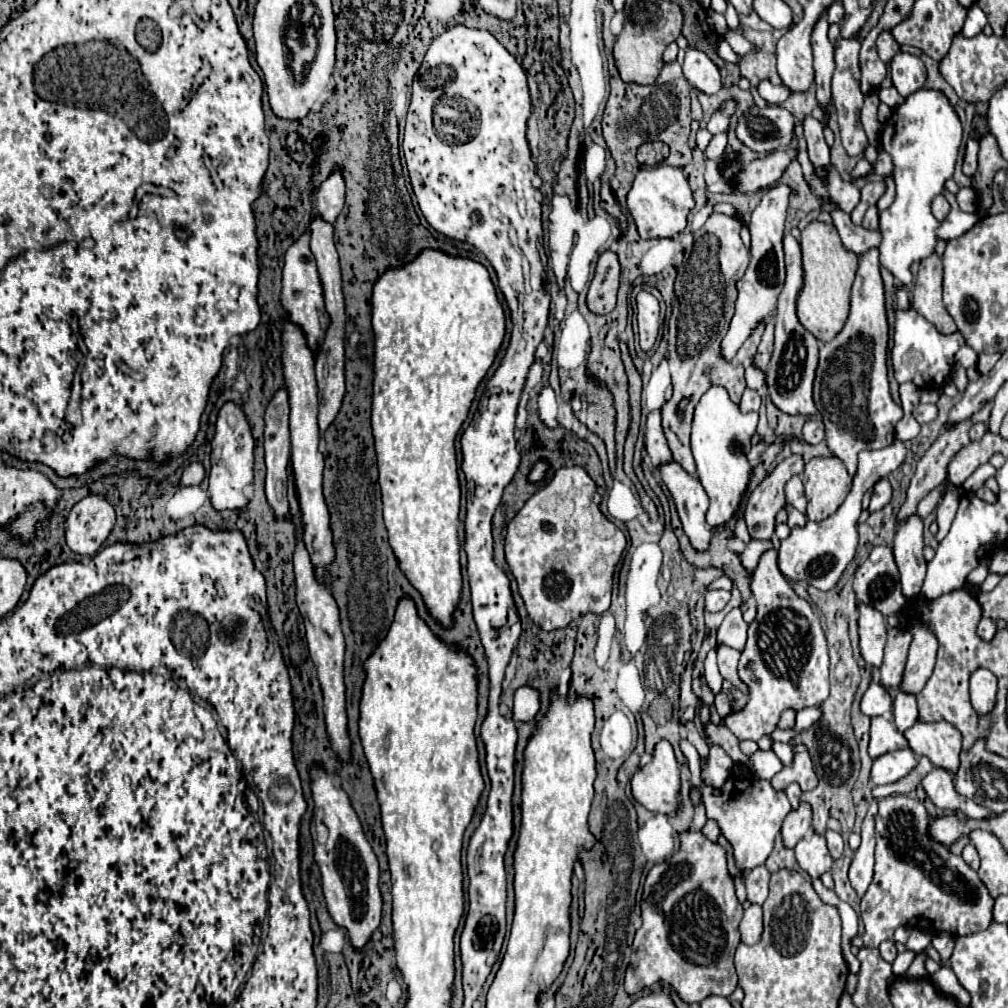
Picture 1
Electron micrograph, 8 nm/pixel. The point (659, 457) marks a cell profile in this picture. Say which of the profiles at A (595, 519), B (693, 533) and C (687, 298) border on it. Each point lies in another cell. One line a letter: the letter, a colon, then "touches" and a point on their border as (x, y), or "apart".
A: apart
B: touches (663, 465)
C: touches (664, 435)

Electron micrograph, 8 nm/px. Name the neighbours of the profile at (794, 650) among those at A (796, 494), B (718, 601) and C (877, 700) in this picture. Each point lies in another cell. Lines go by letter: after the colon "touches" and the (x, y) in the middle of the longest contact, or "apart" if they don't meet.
A: apart
B: apart
C: apart

